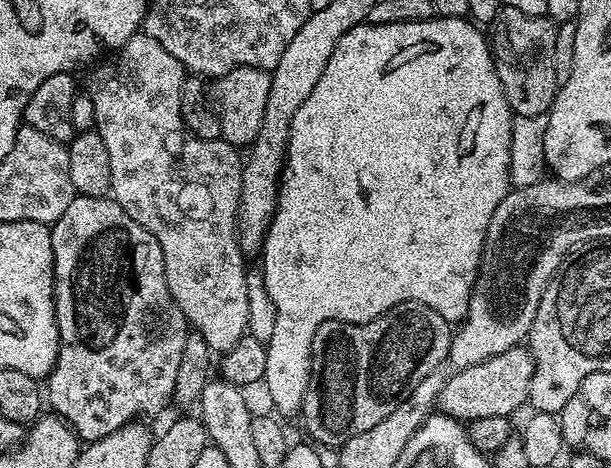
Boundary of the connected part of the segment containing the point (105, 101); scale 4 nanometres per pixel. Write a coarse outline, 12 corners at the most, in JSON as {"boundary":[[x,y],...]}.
{"boundary":[[144,33],[92,68],[111,198],[210,351],[249,329],[242,156]]}

